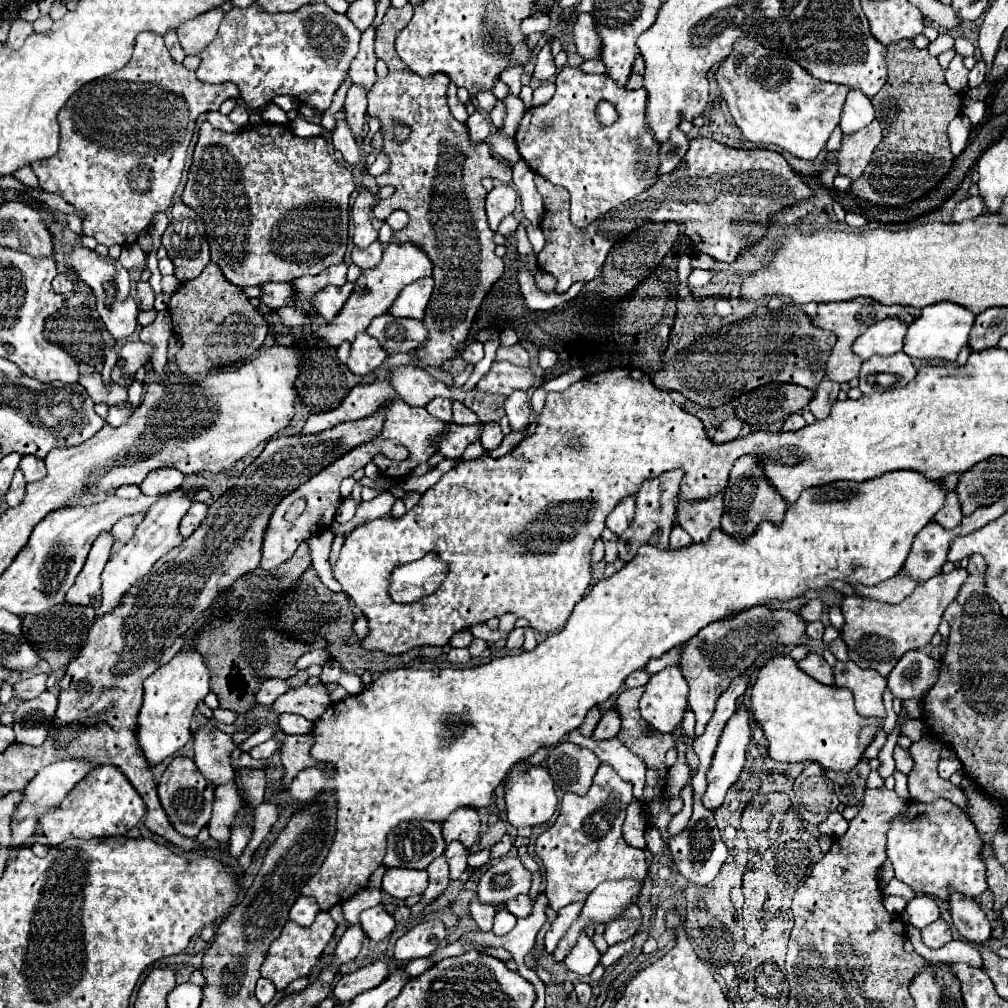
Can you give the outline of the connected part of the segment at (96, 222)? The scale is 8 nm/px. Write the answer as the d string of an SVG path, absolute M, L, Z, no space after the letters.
M139 34L133 58L123 70L85 84L65 102L57 114L61 126L57 154L33 162L31 168L39 178L41 190L59 194L77 210L85 212L83 228L85 232L91 230L91 236L99 244L129 246L151 224L155 212L165 212L171 206L199 114L219 110L219 106L231 98L239 98L239 88L233 82L197 82L195 72L173 62L163 38L157 38L157 34Z

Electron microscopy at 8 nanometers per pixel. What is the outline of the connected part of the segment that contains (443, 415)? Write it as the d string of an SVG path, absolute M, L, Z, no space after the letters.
M433 398L425 408L433 418L441 422L451 422L451 400L445 398Z

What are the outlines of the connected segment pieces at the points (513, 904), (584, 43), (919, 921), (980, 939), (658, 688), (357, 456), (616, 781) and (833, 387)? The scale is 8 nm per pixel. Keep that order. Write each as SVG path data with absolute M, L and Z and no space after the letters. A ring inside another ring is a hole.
M521 896L521 898L513 898L513 900L505 902L505 908L517 918L525 918L525 914L531 912L531 906L533 906L533 902L529 896Z
M579 13L571 34L575 36L577 52L585 60L601 58L601 38L595 29L595 21L591 13Z
M917 894L905 908L907 916L909 916L909 922L915 926L915 928L925 928L927 924L935 922L939 918L939 908L937 908L937 902L931 898L931 896L925 896L925 894Z
M953 888L949 890L947 904L953 918L953 926L967 942L985 944L991 938L991 922L987 920L985 912L973 896L967 896Z
M669 666L651 676L639 702L641 716L659 732L673 734L681 726L687 708L687 682L677 666Z
M377 436L377 438L373 438L373 440L365 442L365 444L355 446L353 450L349 450L347 454L343 454L337 462L333 462L331 466L323 468L319 474L315 474L313 478L309 478L309 482L303 482L301 486L297 486L291 494L287 494L287 496L275 506L275 510L273 510L273 514L271 514L271 518L269 518L269 524L267 524L267 530L265 530L265 538L263 538L263 548L261 548L261 562L259 562L259 566L261 566L263 570L273 570L273 566L279 566L281 562L289 560L289 556L293 556L293 552L297 550L297 546L299 546L301 542L305 542L311 534L315 534L315 532L321 530L321 528L329 528L329 526L333 524L335 512L337 512L337 508L339 508L339 504L341 504L341 500L343 500L341 494L339 494L339 484L341 484L341 480L343 480L343 478L349 478L355 470L365 468L365 466L373 460L375 454L385 454L385 456L389 456L391 460L405 460L405 458L409 456L409 452L405 450L405 446L395 444L395 442L387 440L387 438ZM297 498L303 498L303 500L307 502L307 506L305 506L303 514L295 518L295 522L287 522L287 520L285 520L285 512L287 512L287 508L289 508Z
M601 764L589 792L585 796L565 794L561 802L561 812L555 824L537 838L535 852L545 866L549 906L561 910L573 902L585 902L591 890L605 882L617 878L637 878L647 876L645 850L631 848L621 836L621 826L625 822L625 810L633 800L633 784L619 778L619 774L609 764Z
M823 378L817 390L813 392L813 400L809 402L809 410L815 414L815 418L821 420L829 416L831 404L837 400L837 394L839 394L839 384L831 382L829 378Z

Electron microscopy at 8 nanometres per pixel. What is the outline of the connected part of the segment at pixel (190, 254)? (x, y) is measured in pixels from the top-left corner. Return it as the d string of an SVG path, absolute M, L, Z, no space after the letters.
M183 202L173 204L173 218L163 234L167 256L173 258L175 276L181 282L197 278L209 264L209 242L201 216Z

